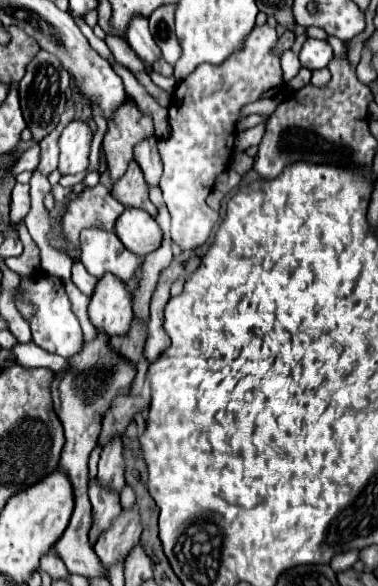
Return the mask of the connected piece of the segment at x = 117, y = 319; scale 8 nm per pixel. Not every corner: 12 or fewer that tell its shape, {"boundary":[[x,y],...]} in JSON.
{"boundary":[[105,274],[95,286],[89,318],[107,336],[133,320],[131,290]]}

